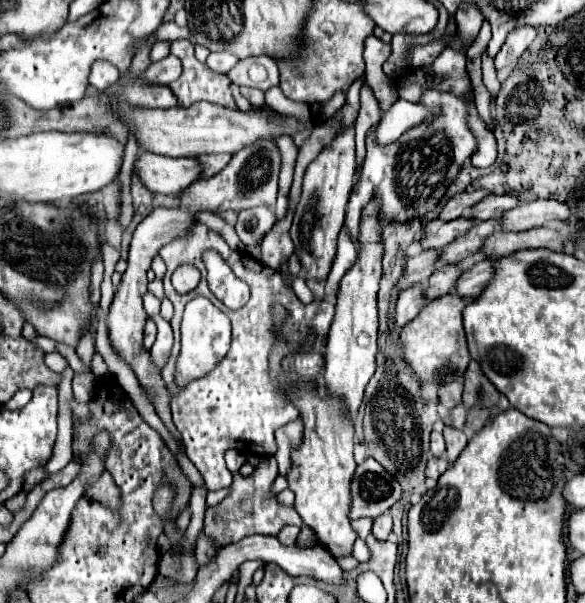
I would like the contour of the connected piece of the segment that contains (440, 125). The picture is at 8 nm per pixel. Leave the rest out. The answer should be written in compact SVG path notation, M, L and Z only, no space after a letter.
M427 88L419 100L421 106L429 108L431 116L415 126L415 128L409 128L409 132L405 132L397 142L393 144L377 144L375 142L375 130L377 130L377 124L371 126L371 130L367 132L367 138L365 138L365 144L367 144L367 154L365 154L365 160L361 164L361 176L353 188L353 194L351 194L351 200L349 200L349 208L347 208L347 218L345 218L345 228L347 228L347 234L351 236L351 240L355 244L359 244L359 226L361 226L361 216L363 216L363 208L371 202L371 200L377 200L379 204L379 222L381 224L391 224L391 222L409 222L409 220L415 220L415 218L421 218L425 216L427 212L435 210L437 204L441 202L441 198L445 196L447 188L457 180L459 176L459 170L461 166L465 164L467 158L471 158L477 150L477 138L475 134L471 132L469 128L469 106L471 102L475 102L475 92L473 88L469 90L469 94L465 96L455 96L453 92L441 92L441 90L435 90L435 88Z

